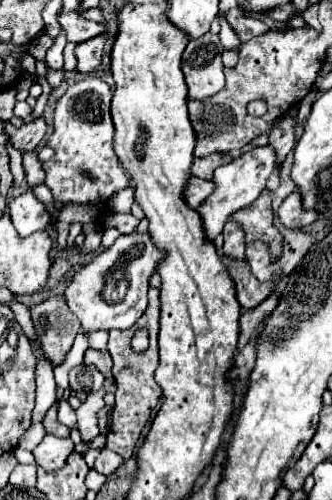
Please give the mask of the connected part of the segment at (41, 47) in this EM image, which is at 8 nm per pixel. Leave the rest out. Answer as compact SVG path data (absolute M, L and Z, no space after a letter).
M41 36L29 45L28 52L37 60L42 60L46 68L48 68L48 66L46 65L45 56L47 50L52 46L52 44L53 40L48 36Z

